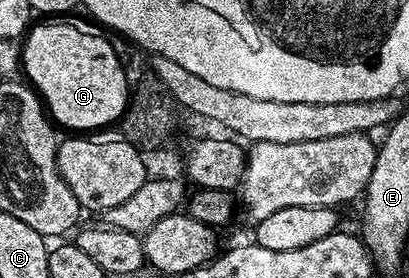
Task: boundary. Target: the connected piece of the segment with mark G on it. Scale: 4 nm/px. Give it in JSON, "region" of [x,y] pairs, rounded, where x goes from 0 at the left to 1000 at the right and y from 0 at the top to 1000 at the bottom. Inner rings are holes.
{"region":[[[164,76],[95,79],[54,144],[56,241],[66,252],[73,309],[100,345],[122,424],[147,460],[176,457],[183,478],[222,478],[230,457],[252,457],[279,428],[281,439],[298,432],[311,396],[315,299],[311,313],[311,270],[279,162],[222,112],[154,83]]]}

